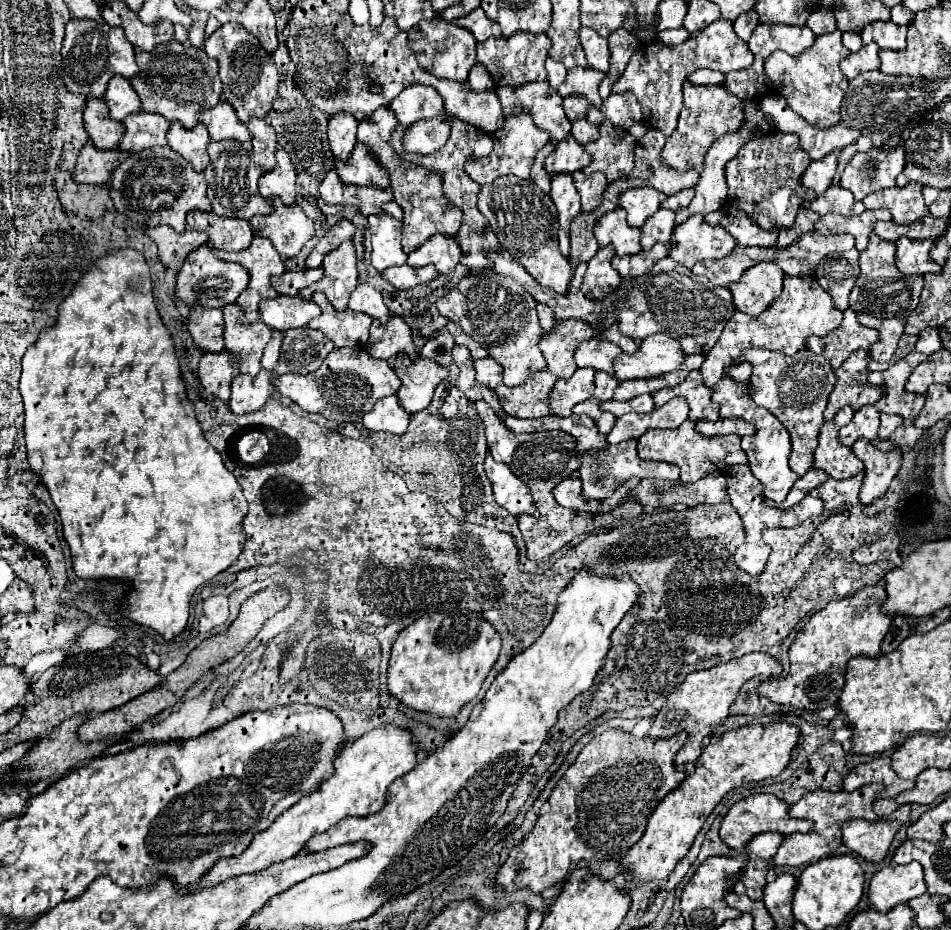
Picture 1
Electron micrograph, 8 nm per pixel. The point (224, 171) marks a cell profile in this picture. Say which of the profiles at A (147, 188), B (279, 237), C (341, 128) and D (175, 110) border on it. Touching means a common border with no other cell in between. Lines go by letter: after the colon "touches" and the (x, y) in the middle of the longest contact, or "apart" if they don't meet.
A: touches (206, 191)
B: touches (263, 213)
C: apart
D: apart

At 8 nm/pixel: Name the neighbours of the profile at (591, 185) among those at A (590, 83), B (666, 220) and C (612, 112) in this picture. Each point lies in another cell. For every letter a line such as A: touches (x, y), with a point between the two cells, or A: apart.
A: apart
B: apart
C: apart

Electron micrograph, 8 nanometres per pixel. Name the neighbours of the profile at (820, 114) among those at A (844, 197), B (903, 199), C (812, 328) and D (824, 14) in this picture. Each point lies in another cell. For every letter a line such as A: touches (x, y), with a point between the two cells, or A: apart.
A: apart
B: apart
C: apart
D: touches (826, 32)

